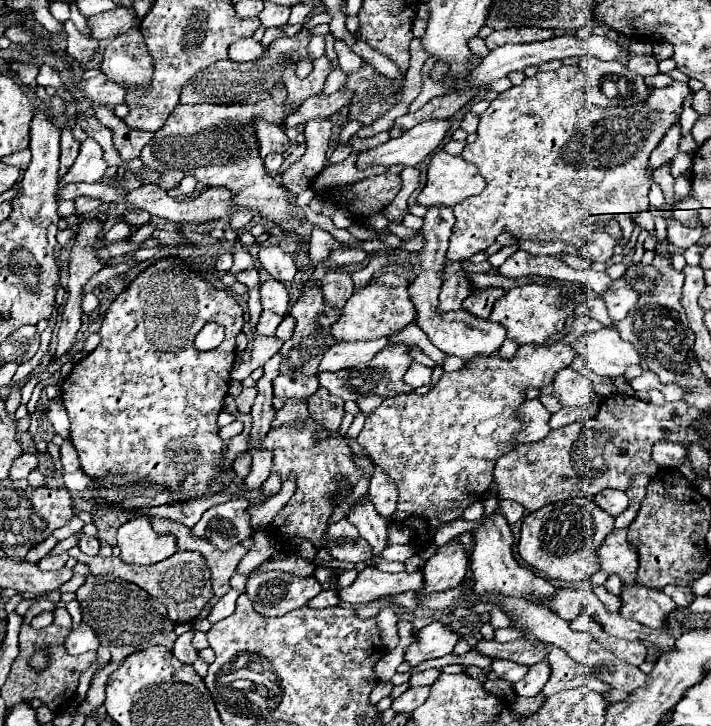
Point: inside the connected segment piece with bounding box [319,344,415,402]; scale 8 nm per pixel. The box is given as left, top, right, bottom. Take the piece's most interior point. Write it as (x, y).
(383, 377)

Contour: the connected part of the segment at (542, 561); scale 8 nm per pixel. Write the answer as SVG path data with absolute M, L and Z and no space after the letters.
M571 498L555 504L547 504L537 512L531 512L523 518L521 538L519 538L519 556L537 572L543 572L547 578L565 580L565 582L581 582L589 580L599 570L597 548L603 544L605 536L615 528L613 516L603 512L593 498Z

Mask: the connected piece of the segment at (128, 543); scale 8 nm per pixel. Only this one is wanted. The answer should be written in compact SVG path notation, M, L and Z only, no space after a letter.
M143 516L125 522L117 530L117 546L121 548L123 562L141 566L157 564L177 552L175 538L157 534Z

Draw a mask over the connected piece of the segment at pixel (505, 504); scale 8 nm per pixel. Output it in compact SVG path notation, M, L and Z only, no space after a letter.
M509 500L499 502L499 508L501 508L501 512L505 514L505 518L507 518L509 524L515 524L515 522L517 522L519 518L523 518L523 514L525 514L525 510L523 510L521 504L517 504L517 502L509 502Z

